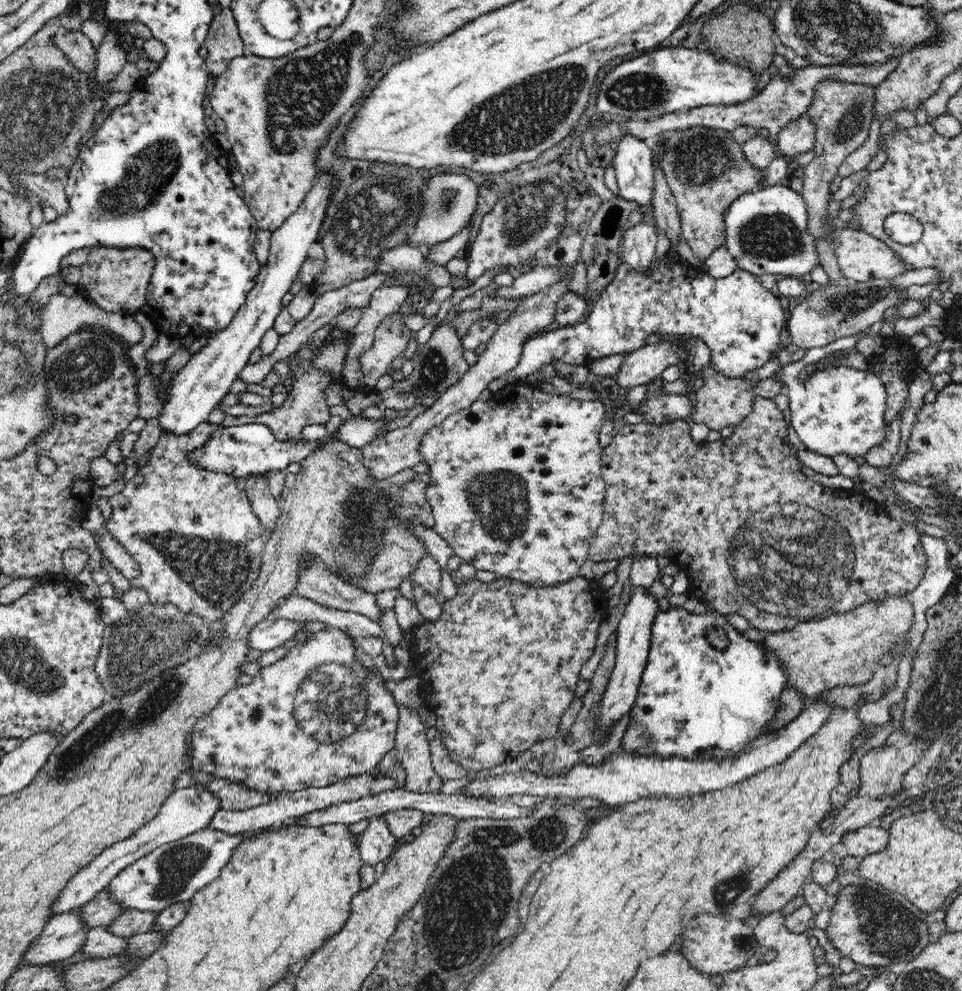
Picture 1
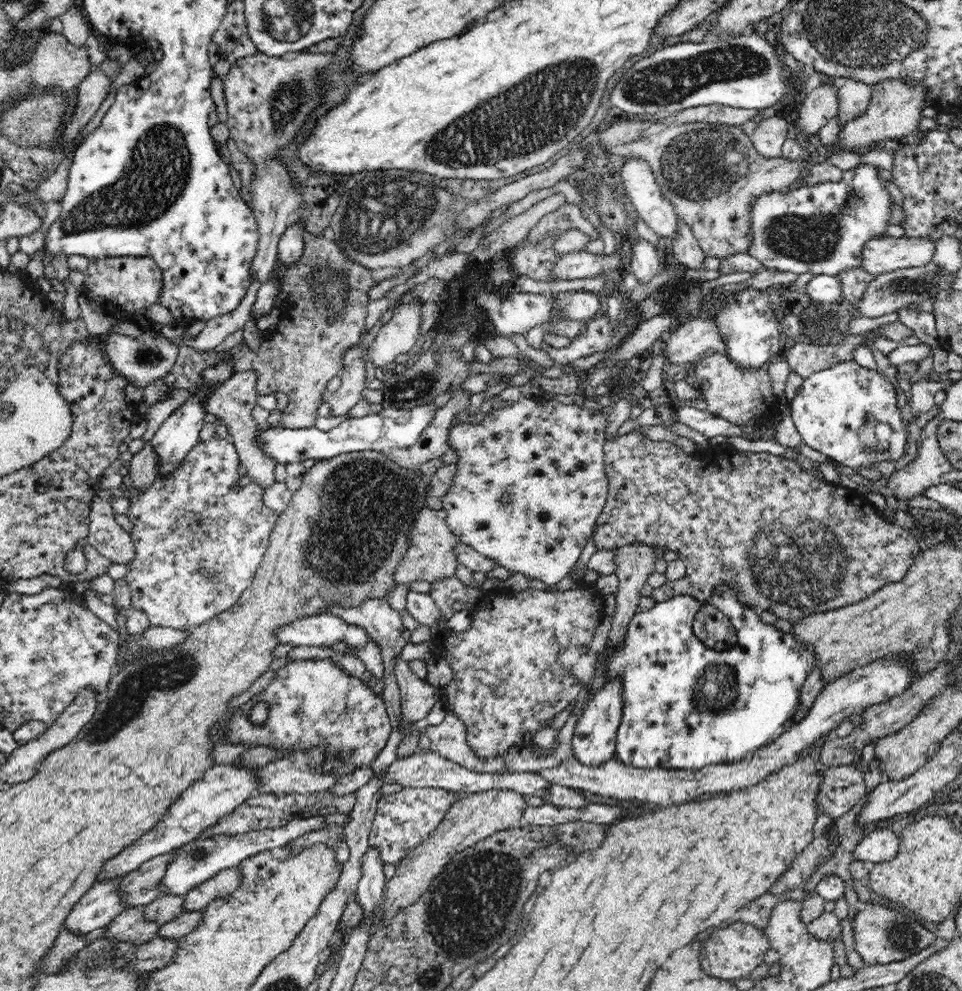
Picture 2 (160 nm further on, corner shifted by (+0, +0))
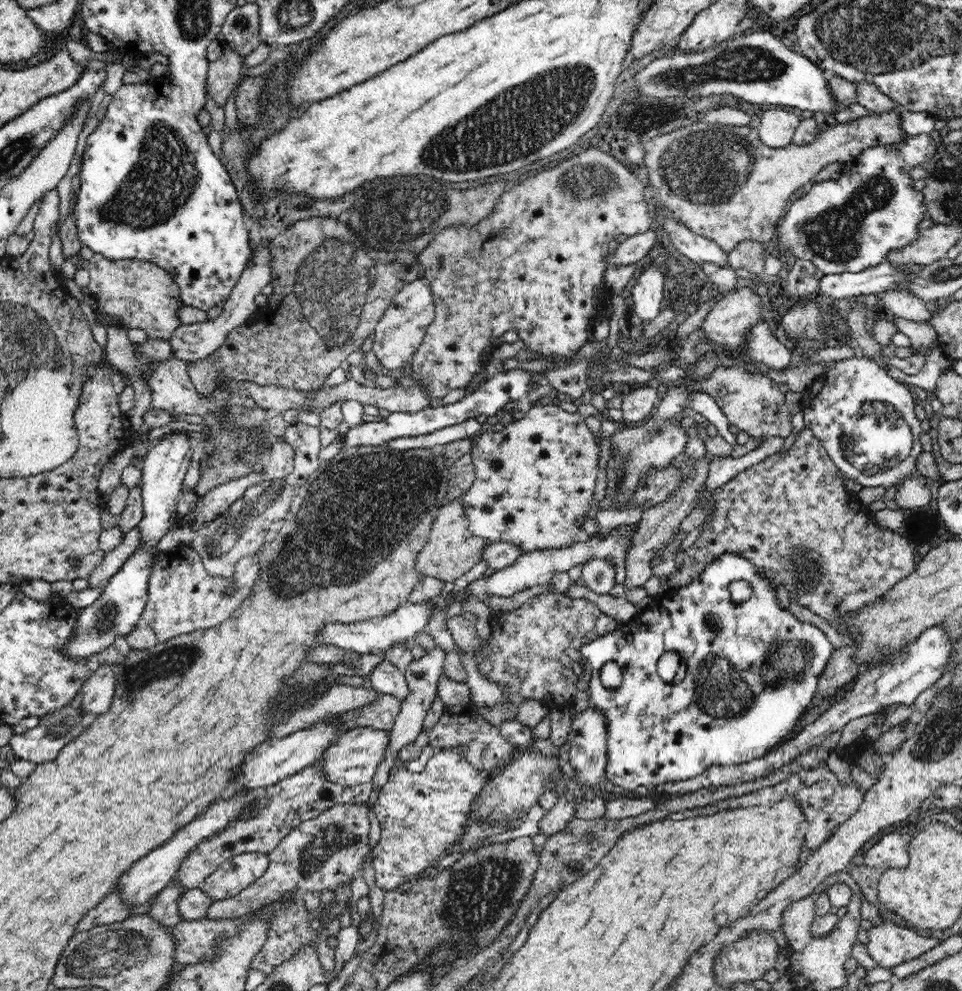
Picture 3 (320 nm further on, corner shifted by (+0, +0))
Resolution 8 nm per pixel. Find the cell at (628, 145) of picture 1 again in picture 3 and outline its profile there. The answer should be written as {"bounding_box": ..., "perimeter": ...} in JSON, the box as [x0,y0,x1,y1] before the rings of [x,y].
{"bounding_box":[655,209,731,268],"perimeter":[[[666,209],[658,210],[655,220],[661,220],[672,245],[690,260],[698,263],[711,262],[722,268],[731,268],[728,252],[724,252],[724,249],[713,240],[693,233],[688,227],[678,223],[676,219],[670,217]]]}

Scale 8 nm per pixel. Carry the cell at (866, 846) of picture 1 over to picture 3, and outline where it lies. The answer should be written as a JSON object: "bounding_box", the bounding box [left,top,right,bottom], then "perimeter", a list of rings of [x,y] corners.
{"bounding_box":[863,833,910,871],"perimeter":[[[898,833],[882,835],[882,838],[866,852],[863,864],[883,871],[890,868],[904,870],[910,866],[908,842],[909,838]]]}

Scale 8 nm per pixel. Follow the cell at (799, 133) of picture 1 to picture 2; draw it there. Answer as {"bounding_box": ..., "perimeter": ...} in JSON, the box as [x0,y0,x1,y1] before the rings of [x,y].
{"bounding_box":[796,79,840,134],"perimeter":[[[835,79],[823,81],[812,92],[805,94],[803,102],[798,104],[796,128],[804,134],[818,132],[830,118],[840,110],[838,101],[839,82]]]}

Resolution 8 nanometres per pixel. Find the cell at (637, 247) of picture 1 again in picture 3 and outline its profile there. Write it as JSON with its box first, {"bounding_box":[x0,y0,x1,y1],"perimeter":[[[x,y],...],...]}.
{"bounding_box":[631,266,664,327],"perimeter":[[[646,266],[644,272],[638,276],[636,285],[631,288],[634,294],[631,298],[634,305],[634,316],[642,323],[642,327],[648,325],[660,313],[664,296],[664,276],[656,266]]]}

